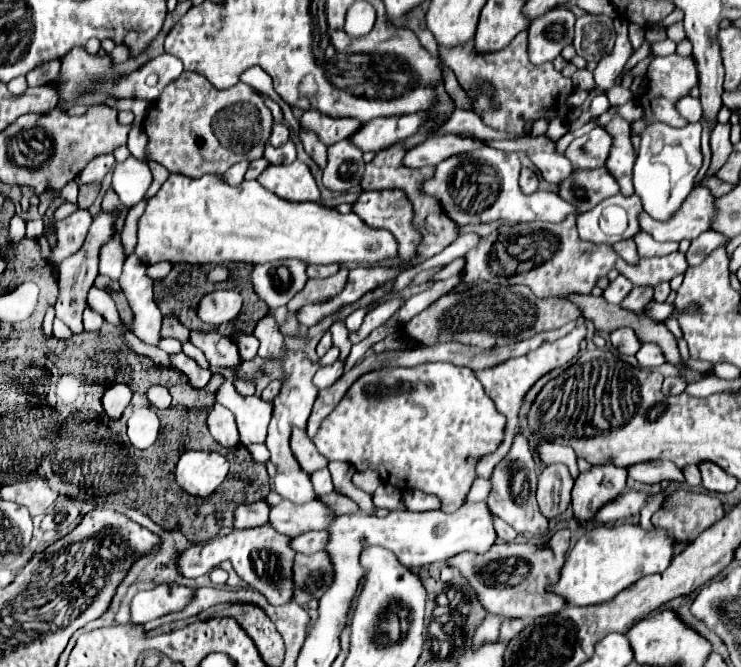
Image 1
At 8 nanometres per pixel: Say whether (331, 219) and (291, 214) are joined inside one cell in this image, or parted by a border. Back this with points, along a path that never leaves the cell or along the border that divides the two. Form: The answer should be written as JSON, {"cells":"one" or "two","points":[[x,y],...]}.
{"cells":"one","points":[[311,217]]}

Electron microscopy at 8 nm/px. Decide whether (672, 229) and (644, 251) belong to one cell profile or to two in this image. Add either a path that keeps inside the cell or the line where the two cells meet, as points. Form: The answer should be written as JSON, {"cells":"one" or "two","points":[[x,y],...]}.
{"cells":"two","points":[[640,231],[649,233],[657,242],[660,243],[678,243]]}

